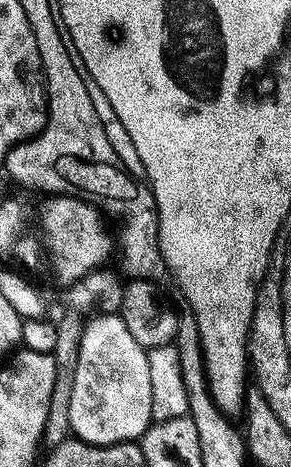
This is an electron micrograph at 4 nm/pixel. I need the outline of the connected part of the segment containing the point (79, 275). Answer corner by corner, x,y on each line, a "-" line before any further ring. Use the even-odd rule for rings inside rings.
52,196
41,210
38,210
38,226
44,229
43,241
46,250
52,253
52,264
56,274
65,284
81,282
90,272
105,269
112,258
114,234
108,231
105,215
81,198
-
105,222
105,223
104,223
-
108,225
108,226
107,226
-
48,241
48,242
47,242

